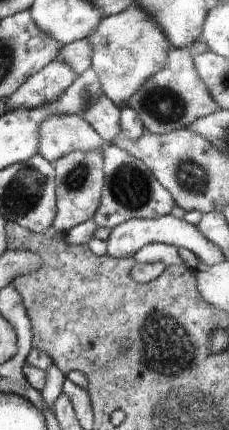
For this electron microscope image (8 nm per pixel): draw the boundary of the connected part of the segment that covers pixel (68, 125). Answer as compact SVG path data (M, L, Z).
M51 115L39 127L39 155L52 163L75 151L97 151L105 143L84 117Z

